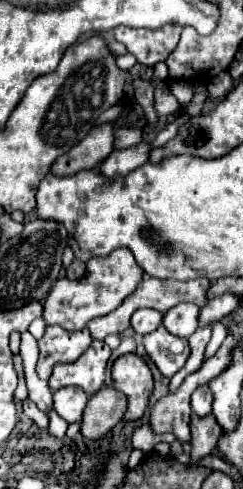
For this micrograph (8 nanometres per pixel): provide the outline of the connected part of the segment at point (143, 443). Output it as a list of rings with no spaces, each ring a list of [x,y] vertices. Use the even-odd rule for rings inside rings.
[[[144,422],[132,432],[130,444],[134,450],[142,450],[144,454],[150,454],[158,442],[171,444],[175,440],[176,437],[173,433],[154,434],[154,430],[150,430],[150,422]]]

